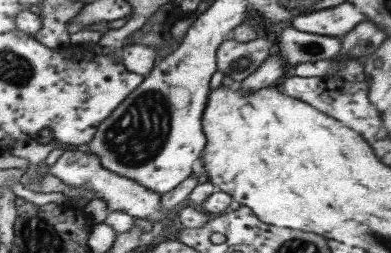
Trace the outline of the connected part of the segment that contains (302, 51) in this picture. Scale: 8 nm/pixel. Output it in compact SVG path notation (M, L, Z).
M293 27L281 29L277 39L279 57L289 67L299 63L313 63L322 59L329 59L336 55L341 46L341 37L315 35L297 31Z

